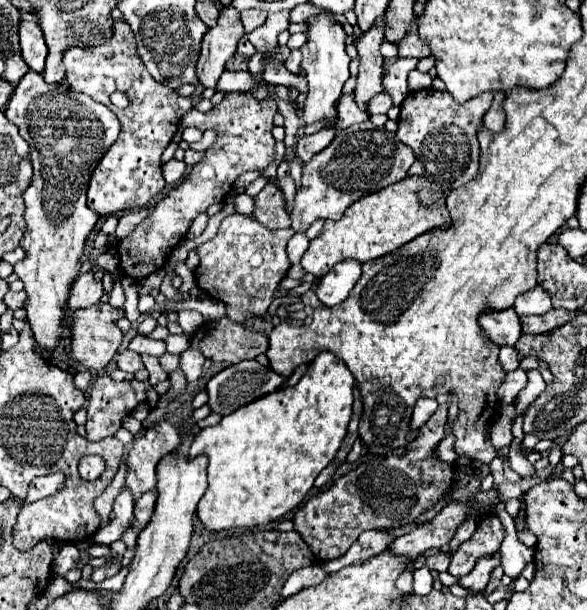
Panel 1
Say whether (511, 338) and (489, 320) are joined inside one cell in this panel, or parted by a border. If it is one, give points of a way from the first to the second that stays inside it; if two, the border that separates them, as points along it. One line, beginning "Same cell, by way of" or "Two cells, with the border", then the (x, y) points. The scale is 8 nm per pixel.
Same cell, by way of (512, 333), (500, 328)

